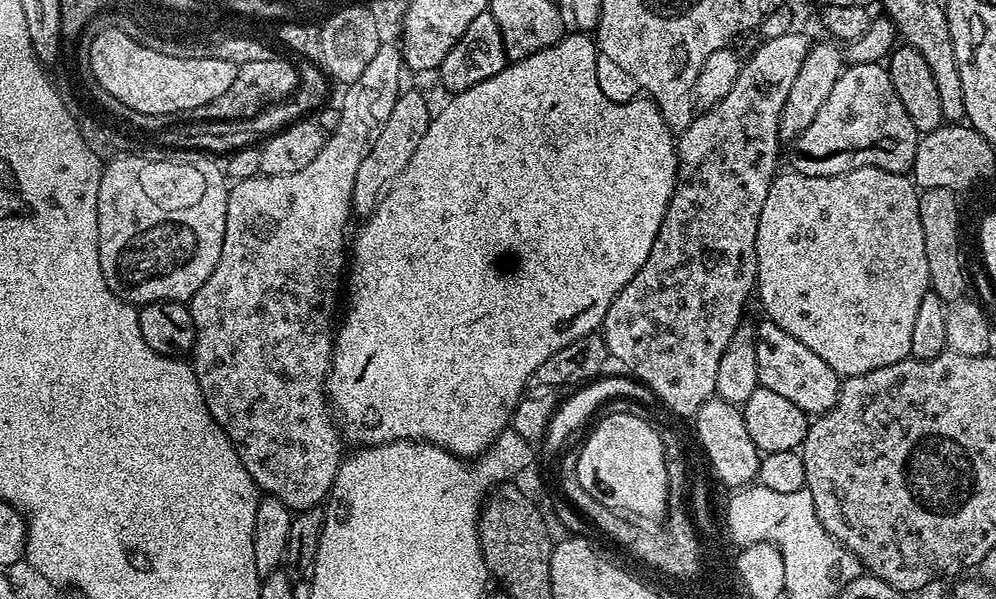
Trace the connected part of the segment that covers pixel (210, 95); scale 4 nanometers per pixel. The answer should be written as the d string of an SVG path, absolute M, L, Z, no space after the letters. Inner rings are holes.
M123 27L112 28L102 32L90 43L89 68L102 90L116 98L122 105L128 107L137 116L142 115L172 115L179 111L192 111L198 106L206 106L206 102L214 102L227 88L233 84L236 77L237 64L225 62L222 58L180 58L172 56L171 51L159 52L148 44L139 44Z

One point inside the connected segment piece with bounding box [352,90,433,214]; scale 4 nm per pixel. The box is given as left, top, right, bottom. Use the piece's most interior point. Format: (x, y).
(408, 121)

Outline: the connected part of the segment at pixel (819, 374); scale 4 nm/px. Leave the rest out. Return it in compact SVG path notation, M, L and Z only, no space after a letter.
M770 319L756 324L756 353L758 354L758 378L760 387L774 390L774 394L782 394L782 398L790 398L794 406L809 414L823 414L830 411L834 402L838 402L838 394L842 383L834 369L826 366L814 350L802 346L798 338L790 338L782 326Z

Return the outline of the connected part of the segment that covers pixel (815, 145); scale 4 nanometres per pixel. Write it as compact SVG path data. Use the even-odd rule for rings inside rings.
M880 62L848 66L841 72L838 82L834 82L834 90L830 90L830 98L822 102L822 110L818 110L814 122L810 122L810 126L806 126L806 130L802 130L802 134L790 144L791 167L807 176L833 176L855 168L881 168L904 174L914 162L917 139L910 114L906 114L902 102L898 102L898 94L894 94L887 67Z

